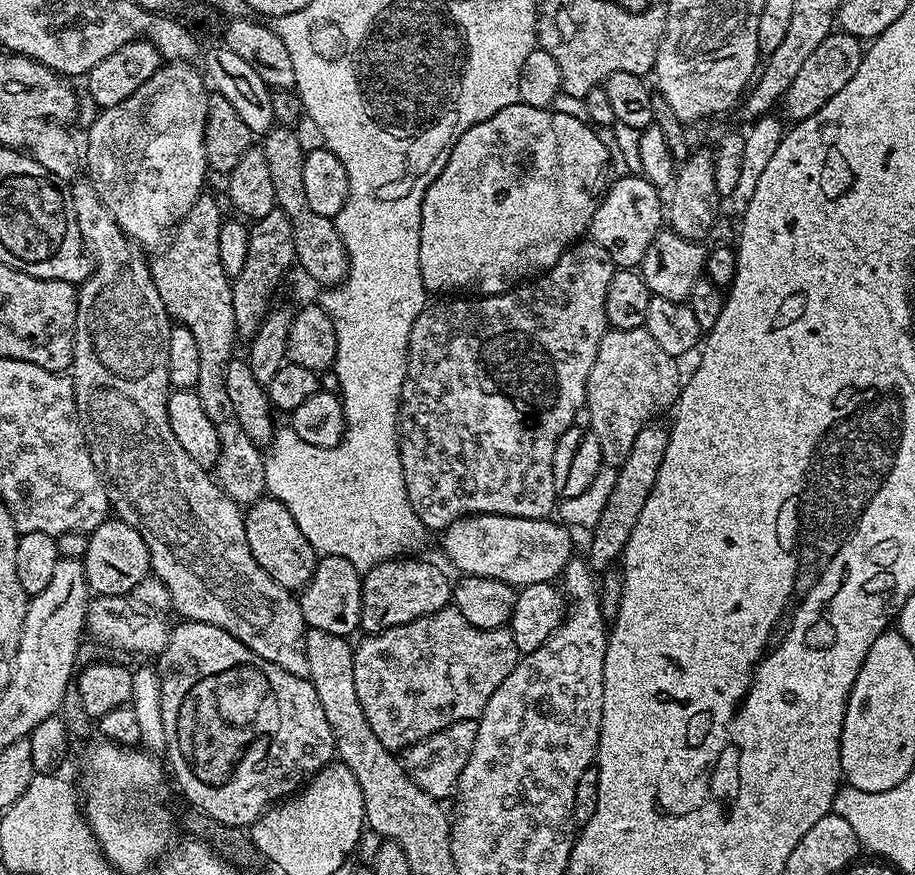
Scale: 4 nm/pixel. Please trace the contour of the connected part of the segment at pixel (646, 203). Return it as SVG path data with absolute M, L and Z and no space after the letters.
M624 174L621 180L607 185L602 199L597 203L590 229L590 238L606 254L610 254L613 265L617 269L639 269L646 258L646 250L650 250L650 242L662 230L666 220L665 209L661 206L661 193L640 174Z

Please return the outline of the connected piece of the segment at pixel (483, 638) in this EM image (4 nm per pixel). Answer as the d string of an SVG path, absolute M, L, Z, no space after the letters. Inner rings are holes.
M454 606L385 632L373 632L363 639L360 645L355 645L352 653L354 690L358 690L358 702L362 702L362 714L366 714L370 730L374 730L374 734L378 734L378 742L394 754L454 722L480 717L486 702L490 702L490 694L506 682L506 674L514 670L522 655L507 627L482 630L478 626L470 626Z

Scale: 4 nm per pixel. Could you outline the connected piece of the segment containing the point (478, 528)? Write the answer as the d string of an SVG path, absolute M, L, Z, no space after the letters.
M476 515L456 520L443 531L444 550L449 560L463 575L494 578L515 588L546 584L563 575L563 570L573 559L571 529L559 521L514 518L510 515Z

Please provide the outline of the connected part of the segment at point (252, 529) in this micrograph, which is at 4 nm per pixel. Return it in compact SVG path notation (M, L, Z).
M261 498L244 512L246 526L246 542L250 542L250 554L278 582L278 586L289 590L302 590L310 582L316 569L318 554L306 542L306 534L298 530L298 522L294 522L294 514L282 506L282 502L271 498Z

